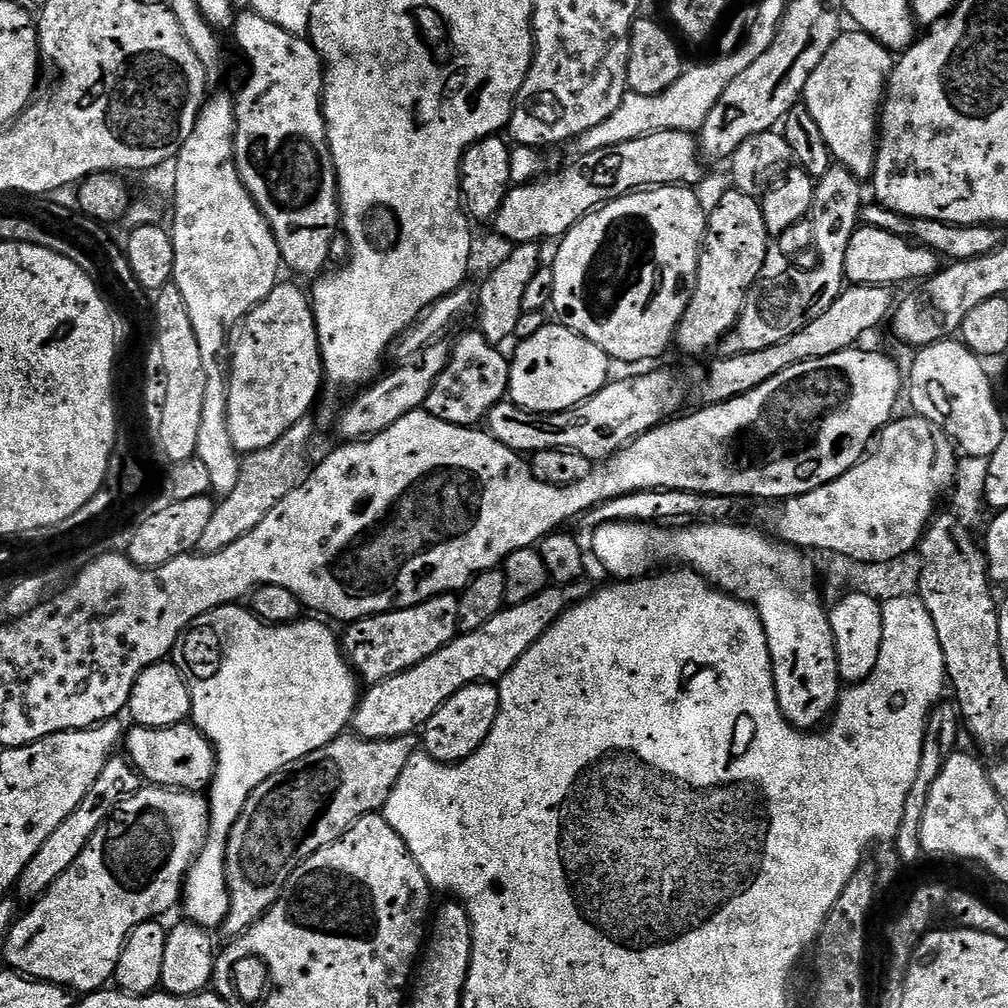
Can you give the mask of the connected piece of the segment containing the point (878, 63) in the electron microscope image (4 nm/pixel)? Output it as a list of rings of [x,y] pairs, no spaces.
[[[851,31],[841,34],[834,46],[826,50],[822,62],[818,62],[814,74],[810,74],[806,82],[802,102],[810,110],[814,122],[818,122],[818,130],[822,130],[822,138],[826,138],[826,146],[832,153],[833,161],[859,178],[868,178],[876,165],[878,113],[882,107],[888,78],[892,75],[894,56],[867,32]]]

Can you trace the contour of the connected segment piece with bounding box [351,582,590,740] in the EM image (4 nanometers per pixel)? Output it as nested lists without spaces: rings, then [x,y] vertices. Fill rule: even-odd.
[[[584,582],[549,586],[526,602],[505,607],[504,611],[490,618],[490,622],[486,622],[486,626],[482,626],[477,632],[457,635],[456,639],[451,640],[442,650],[418,662],[418,666],[397,676],[391,676],[389,680],[384,680],[381,684],[371,685],[367,689],[368,693],[365,696],[363,693],[359,697],[356,712],[352,715],[351,727],[355,735],[365,740],[389,740],[395,736],[410,736],[417,730],[423,729],[425,722],[458,690],[471,684],[503,680],[504,675],[518,662],[518,658],[522,658],[522,654],[526,654],[526,650],[530,650],[530,646],[538,642],[541,634],[568,608],[589,595],[589,592],[590,588],[587,588]]]

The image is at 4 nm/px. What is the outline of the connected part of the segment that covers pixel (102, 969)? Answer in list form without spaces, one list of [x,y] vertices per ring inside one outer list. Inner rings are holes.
[[[155,786],[141,787],[130,798],[126,798],[126,802],[122,802],[113,812],[112,817],[100,827],[90,838],[90,842],[86,842],[86,850],[82,850],[82,854],[78,854],[78,858],[66,870],[66,874],[62,874],[50,886],[50,890],[43,898],[37,900],[35,904],[27,909],[28,912],[19,917],[16,923],[12,925],[8,931],[4,944],[4,956],[8,959],[7,967],[15,970],[19,975],[26,976],[34,980],[41,981],[45,984],[59,984],[65,990],[73,990],[77,988],[80,994],[90,992],[99,992],[105,987],[104,984],[113,979],[116,975],[116,967],[118,966],[118,958],[122,954],[124,944],[128,940],[128,935],[134,931],[142,922],[164,918],[164,915],[171,910],[172,907],[179,905],[182,900],[184,891],[184,882],[188,878],[188,871],[192,868],[196,856],[202,850],[202,846],[208,840],[208,801],[203,795],[195,792],[185,792],[183,790],[173,790],[170,788],[157,788]]]

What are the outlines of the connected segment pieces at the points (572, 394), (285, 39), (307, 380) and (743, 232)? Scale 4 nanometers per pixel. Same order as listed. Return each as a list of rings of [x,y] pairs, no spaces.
[[[548,322],[538,334],[530,334],[530,338],[519,341],[515,345],[516,353],[510,356],[510,378],[508,379],[508,396],[511,403],[527,412],[547,414],[550,412],[564,412],[567,408],[578,406],[584,400],[589,400],[598,390],[602,390],[609,383],[608,364],[610,357],[594,342],[582,338],[574,330],[570,330],[559,322]]]
[[[251,10],[237,15],[235,32],[237,46],[252,63],[252,73],[240,96],[235,97],[236,169],[278,242],[283,267],[293,268],[300,276],[319,277],[325,271],[324,263],[332,252],[332,243],[342,224],[336,167],[328,145],[328,128],[324,125],[324,61],[311,40],[290,34],[290,30],[274,26],[274,22]]]
[[[277,283],[275,290],[239,325],[240,337],[235,337],[230,348],[228,370],[228,425],[230,438],[237,452],[247,454],[274,446],[290,426],[309,415],[312,403],[325,383],[324,363],[320,357],[320,343],[316,319],[310,307],[309,297],[296,284]]]
[[[729,190],[707,217],[708,229],[700,249],[696,286],[674,337],[678,348],[680,344],[688,356],[700,356],[711,348],[713,351],[735,328],[748,291],[761,279],[760,271],[768,260],[768,248],[770,252],[770,233],[757,197]]]

